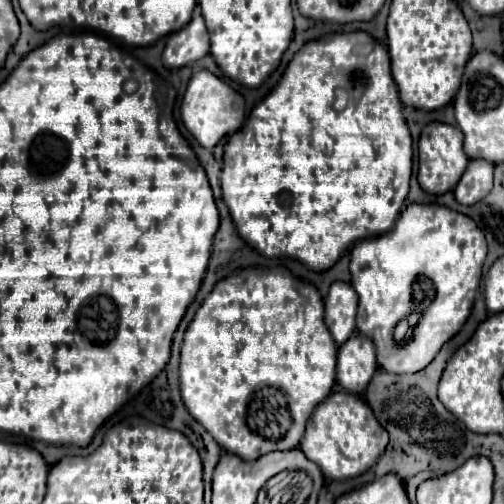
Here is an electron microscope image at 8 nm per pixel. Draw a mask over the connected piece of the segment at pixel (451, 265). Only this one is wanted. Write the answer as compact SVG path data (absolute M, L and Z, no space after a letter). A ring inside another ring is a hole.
M411 203L401 213L393 231L355 243L349 269L351 285L359 295L357 329L373 341L381 369L393 374L417 373L433 361L443 343L447 343L467 321L485 257L487 243L473 219L443 205ZM417 279L431 281L435 299L421 313L409 343L397 346L393 331L405 315L413 313L411 293Z

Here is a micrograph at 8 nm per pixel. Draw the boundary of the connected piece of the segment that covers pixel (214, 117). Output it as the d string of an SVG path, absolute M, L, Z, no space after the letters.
M203 69L203 71L197 71L187 85L187 91L181 103L181 117L189 133L205 149L213 149L225 135L231 135L241 129L243 119L245 119L245 101L225 81L215 77L211 71Z

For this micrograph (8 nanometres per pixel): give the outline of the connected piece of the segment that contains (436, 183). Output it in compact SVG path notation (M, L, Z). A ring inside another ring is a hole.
M429 123L421 131L419 139L419 185L423 191L431 195L443 195L453 191L453 187L459 183L469 159L463 151L463 135L459 127L445 125L445 123Z

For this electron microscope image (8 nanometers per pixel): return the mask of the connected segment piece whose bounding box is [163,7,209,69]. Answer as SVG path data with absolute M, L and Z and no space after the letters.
M195 7L193 19L173 35L167 37L167 45L163 51L165 67L185 67L191 61L197 61L209 53L209 35L205 29L205 21L201 17L201 9Z

